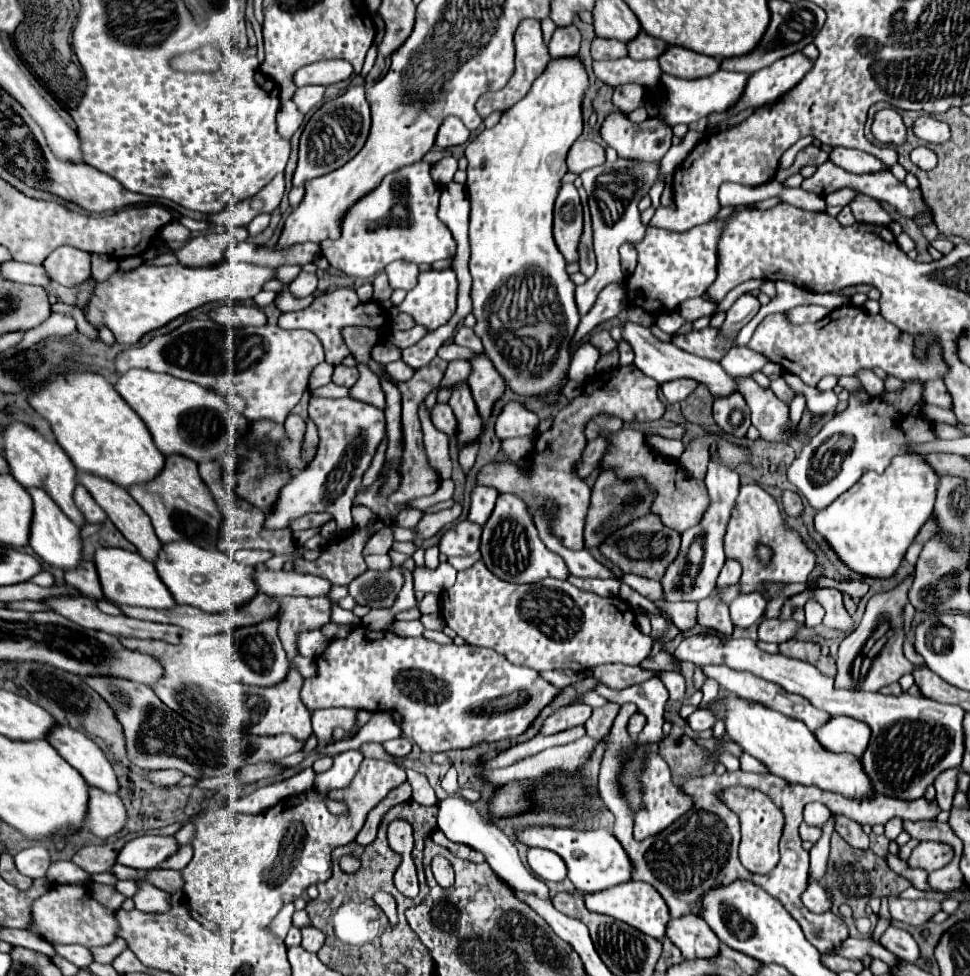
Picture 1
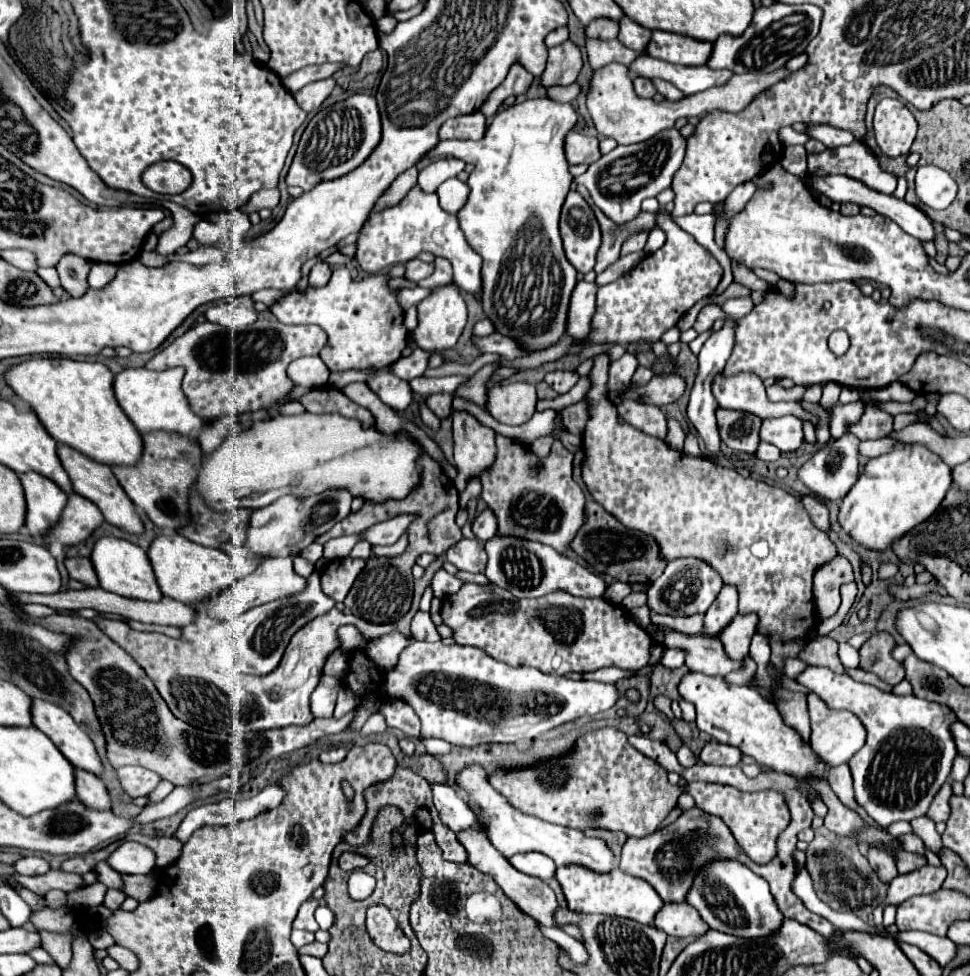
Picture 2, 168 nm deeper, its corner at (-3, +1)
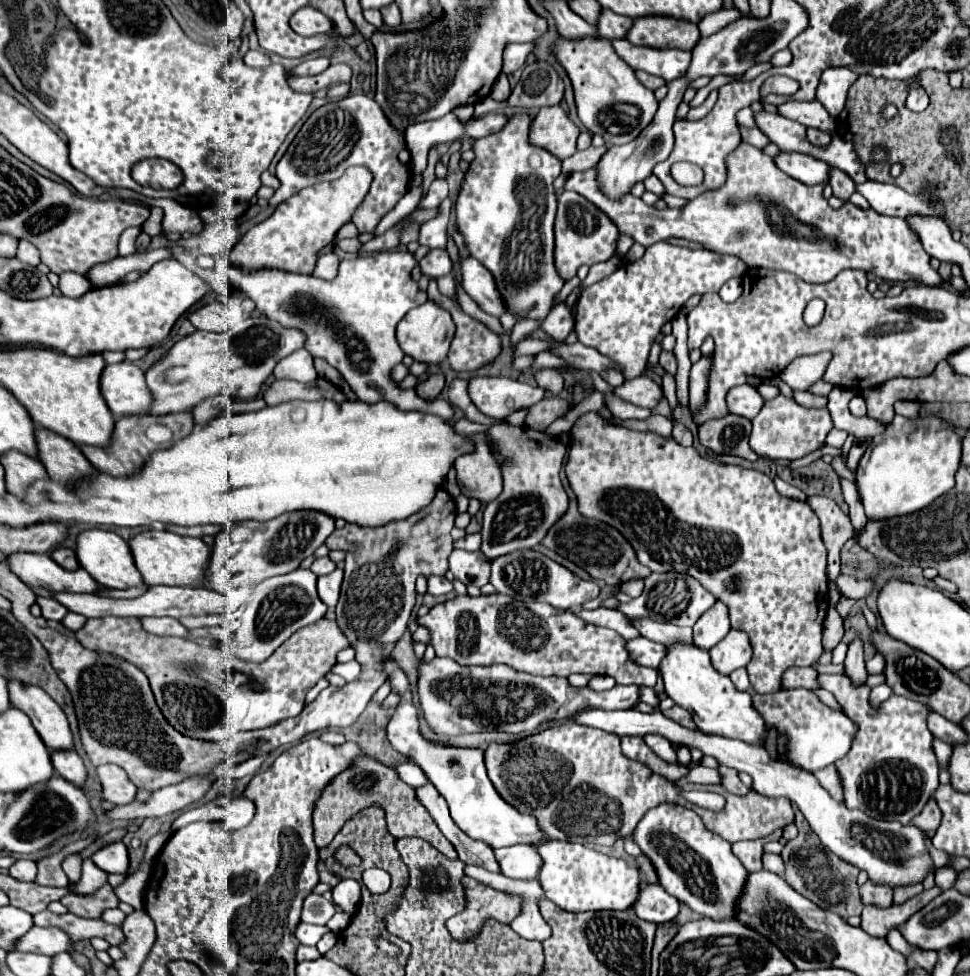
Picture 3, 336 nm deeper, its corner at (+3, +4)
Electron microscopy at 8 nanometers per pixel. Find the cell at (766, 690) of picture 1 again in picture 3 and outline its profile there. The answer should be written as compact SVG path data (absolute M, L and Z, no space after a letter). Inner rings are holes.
M635 619L633 625L641 633L641 637L651 639L655 643L663 645L693 645L693 631L691 627L679 627L673 623L663 623L663 621L651 621L651 619Z

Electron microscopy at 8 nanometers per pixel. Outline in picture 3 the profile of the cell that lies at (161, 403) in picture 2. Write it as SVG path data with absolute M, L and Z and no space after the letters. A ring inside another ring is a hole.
M129 361L105 365L101 373L101 393L115 417L147 415L153 403L145 373Z

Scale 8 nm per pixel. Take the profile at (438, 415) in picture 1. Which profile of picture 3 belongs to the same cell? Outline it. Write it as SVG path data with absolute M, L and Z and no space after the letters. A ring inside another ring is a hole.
M437 373L437 375L431 375L427 381L423 381L421 385L417 385L415 391L421 399L433 401L439 395L439 391L443 389L443 383L445 383L445 377L441 373Z

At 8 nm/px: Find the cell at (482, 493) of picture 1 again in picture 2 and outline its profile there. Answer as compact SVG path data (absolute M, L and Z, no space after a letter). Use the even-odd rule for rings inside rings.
M489 508L475 518L475 522L473 522L473 534L481 542L487 542L487 540L491 540L497 534L497 518L493 516L493 512Z

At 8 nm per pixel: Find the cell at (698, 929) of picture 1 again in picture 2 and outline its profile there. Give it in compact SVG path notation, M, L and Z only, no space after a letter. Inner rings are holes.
M687 902L663 904L653 924L669 936L701 936L709 930L707 924L701 920L699 912Z

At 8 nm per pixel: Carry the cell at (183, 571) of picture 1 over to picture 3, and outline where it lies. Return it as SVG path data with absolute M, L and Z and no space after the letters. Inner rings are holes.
M143 531L129 541L135 565L143 575L145 585L179 585L179 587L203 587L207 579L207 565L211 561L211 549L195 537L181 537L171 531Z

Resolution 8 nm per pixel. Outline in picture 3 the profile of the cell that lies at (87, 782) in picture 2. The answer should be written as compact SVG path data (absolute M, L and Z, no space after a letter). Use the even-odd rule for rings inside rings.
M71 751L71 753L51 753L53 757L53 767L55 771L67 779L69 783L73 783L75 787L83 787L85 779L87 779L87 769L83 765L83 759Z

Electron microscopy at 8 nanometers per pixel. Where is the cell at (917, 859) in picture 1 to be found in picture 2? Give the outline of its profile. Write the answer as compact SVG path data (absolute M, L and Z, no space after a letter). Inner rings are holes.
M931 864L911 872L911 874L905 874L905 876L897 876L891 884L889 884L889 892L883 900L883 904L879 904L873 912L873 924L875 926L881 926L881 918L883 918L883 910L885 906L893 904L893 906L899 906L903 904L907 898L911 896L919 896L919 894L933 894L941 888L943 880L945 880L947 872L945 868L935 868Z

